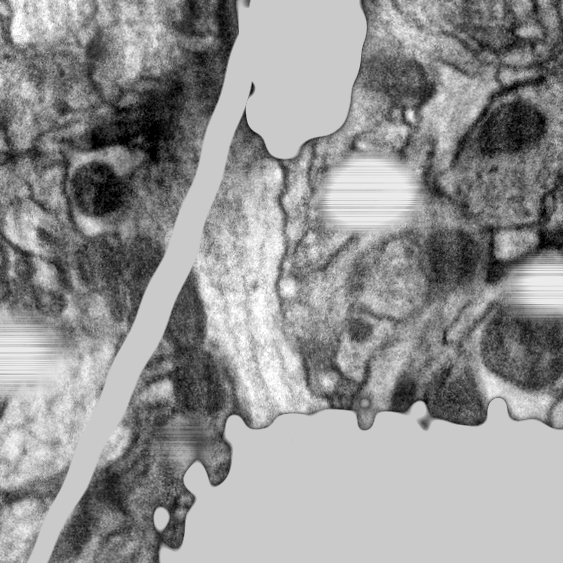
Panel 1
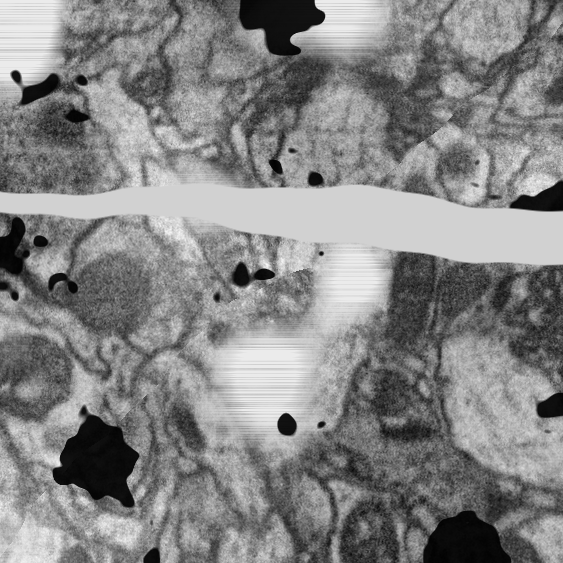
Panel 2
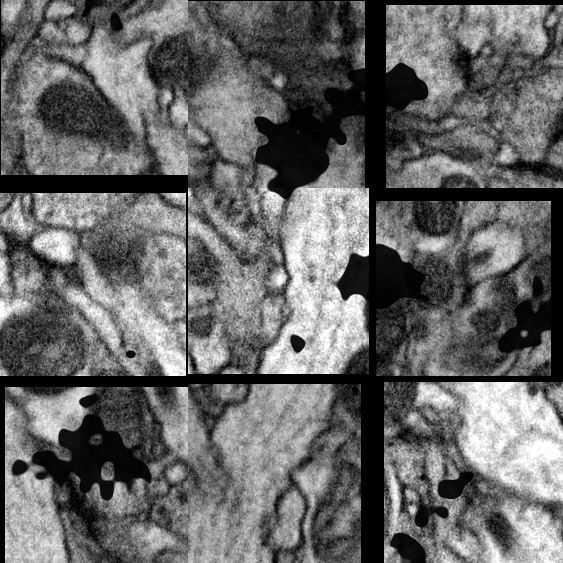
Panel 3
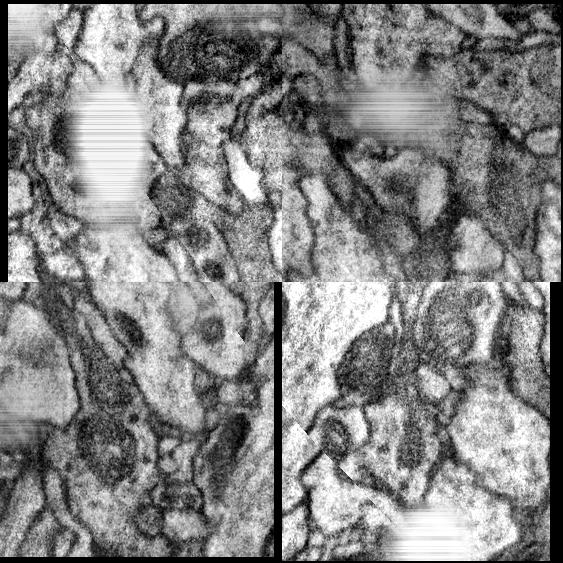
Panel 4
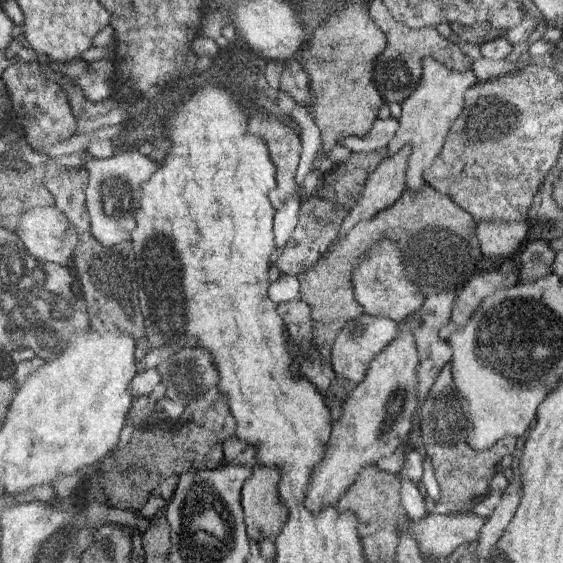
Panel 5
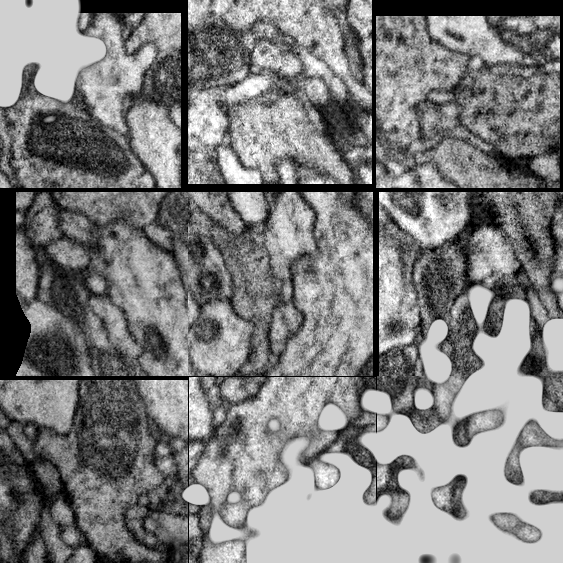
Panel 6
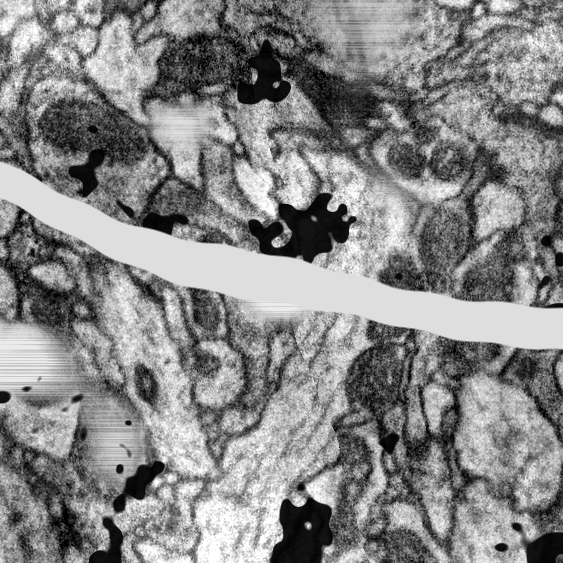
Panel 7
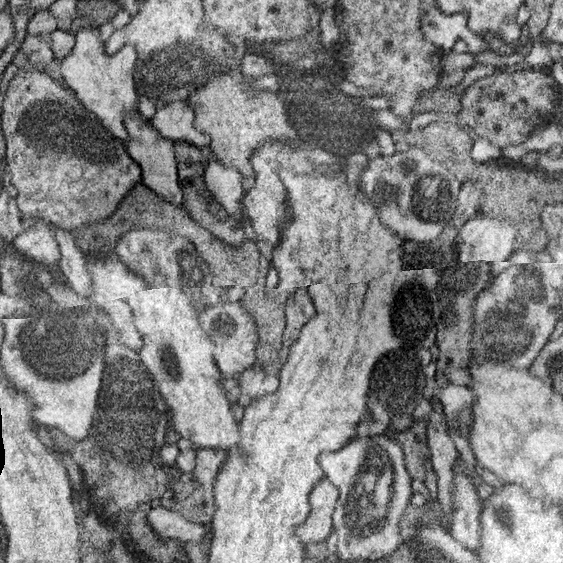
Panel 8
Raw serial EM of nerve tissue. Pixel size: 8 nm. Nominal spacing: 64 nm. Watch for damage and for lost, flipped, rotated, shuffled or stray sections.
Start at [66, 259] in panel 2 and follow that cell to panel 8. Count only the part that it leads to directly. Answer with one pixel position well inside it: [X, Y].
[38, 243]

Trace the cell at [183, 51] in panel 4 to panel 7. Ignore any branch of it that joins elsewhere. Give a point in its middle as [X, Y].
[206, 56]

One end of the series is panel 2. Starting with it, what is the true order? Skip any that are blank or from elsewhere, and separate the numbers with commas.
2, 5, 1, 3, 8, 7, 6, 4

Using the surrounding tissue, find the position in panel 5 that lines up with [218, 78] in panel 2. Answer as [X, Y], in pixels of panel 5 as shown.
[331, 76]

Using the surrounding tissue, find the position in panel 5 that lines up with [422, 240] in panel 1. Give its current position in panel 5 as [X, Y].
[410, 236]

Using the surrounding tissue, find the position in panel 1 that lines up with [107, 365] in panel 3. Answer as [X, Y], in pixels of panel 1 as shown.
[461, 363]

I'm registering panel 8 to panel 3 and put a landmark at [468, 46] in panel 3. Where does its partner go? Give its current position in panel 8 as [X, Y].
[442, 42]

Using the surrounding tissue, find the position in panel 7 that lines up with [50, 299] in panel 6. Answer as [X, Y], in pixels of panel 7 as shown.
[35, 321]

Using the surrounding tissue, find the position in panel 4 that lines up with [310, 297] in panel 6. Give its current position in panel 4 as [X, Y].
[292, 282]

